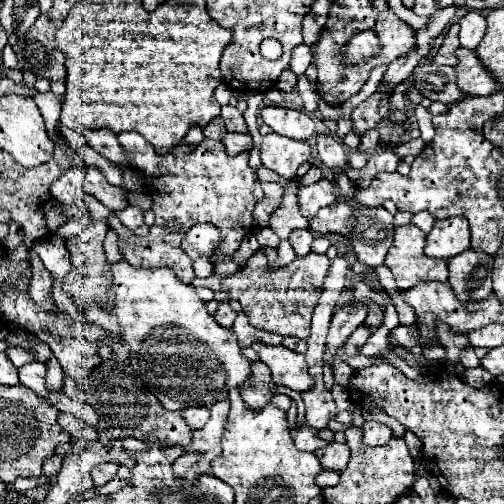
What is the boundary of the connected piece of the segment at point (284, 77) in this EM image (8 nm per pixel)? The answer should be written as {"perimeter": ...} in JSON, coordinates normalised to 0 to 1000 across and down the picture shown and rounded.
{"perimeter":[[[567,137],[567,141],[556,149],[556,157],[552,157],[552,165],[548,165],[544,173],[556,177],[556,181],[579,181],[579,177],[587,173],[587,149],[583,149],[575,137]]]}

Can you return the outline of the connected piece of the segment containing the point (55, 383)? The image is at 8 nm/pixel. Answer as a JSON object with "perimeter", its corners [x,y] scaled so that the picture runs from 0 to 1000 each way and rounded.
{"perimeter":[[[99,708],[99,716],[95,716],[95,748],[91,748],[95,768],[103,768],[103,772],[123,768],[123,752],[127,752],[127,740],[123,740],[123,728],[119,728],[115,712]]]}

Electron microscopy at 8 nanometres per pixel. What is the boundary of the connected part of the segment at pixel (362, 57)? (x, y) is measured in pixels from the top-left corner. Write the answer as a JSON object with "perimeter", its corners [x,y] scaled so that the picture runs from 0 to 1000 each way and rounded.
{"perimeter":[[[726,58],[694,73],[694,81],[675,97],[675,121],[683,129],[714,129],[734,121],[754,105],[754,81],[746,62]]]}

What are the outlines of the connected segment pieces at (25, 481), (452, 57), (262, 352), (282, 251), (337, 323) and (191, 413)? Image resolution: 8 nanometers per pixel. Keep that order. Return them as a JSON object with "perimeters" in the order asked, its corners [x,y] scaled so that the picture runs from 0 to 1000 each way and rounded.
{"perimeters":[[[[36,946],[36,950],[24,958],[24,970],[36,974],[36,978],[48,978],[48,974],[71,966],[71,962],[83,962],[83,958],[95,958],[95,950],[91,950],[91,946],[63,946],[63,950],[56,950],[56,946]]],[[[901,46],[889,58],[889,65],[885,65],[885,73],[881,73],[869,105],[861,109],[861,125],[869,125],[869,129],[905,129],[909,125],[909,113],[905,113],[905,97],[913,93],[913,85],[909,85],[909,62],[913,62],[909,46]]],[[[516,677],[500,681],[500,692],[512,700],[516,716],[536,728],[544,760],[567,764],[583,776],[607,776],[619,768],[611,724],[599,700],[587,700],[563,685],[528,685]]],[[[558,476],[550,498],[552,510],[548,518],[544,522],[532,522],[536,534],[550,534],[552,530],[567,528],[587,512],[587,504],[583,502],[573,476]]],[[[683,605],[675,617],[663,621],[659,629],[659,645],[655,645],[655,661],[651,661],[651,685],[647,685],[647,720],[659,728],[663,724],[663,708],[675,692],[675,685],[683,685],[683,677],[702,661],[702,653],[710,653],[722,641],[722,609],[690,609]]],[[[405,804],[373,808],[373,812],[361,815],[361,823],[365,823],[365,831],[373,835],[373,843],[377,843],[381,851],[397,851],[397,847],[405,847],[405,839],[413,835],[413,827],[417,827],[417,812],[405,808]]]]}

